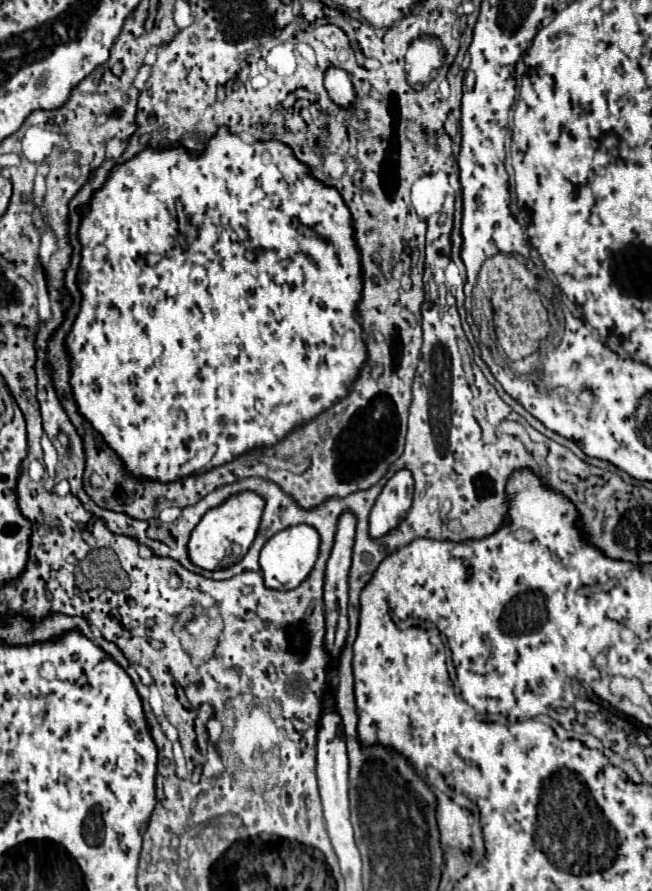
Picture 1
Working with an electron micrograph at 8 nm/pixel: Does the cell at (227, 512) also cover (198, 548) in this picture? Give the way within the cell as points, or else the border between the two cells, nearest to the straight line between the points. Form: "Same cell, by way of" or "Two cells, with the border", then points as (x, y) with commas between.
Same cell, by way of (221, 519), (200, 550)

